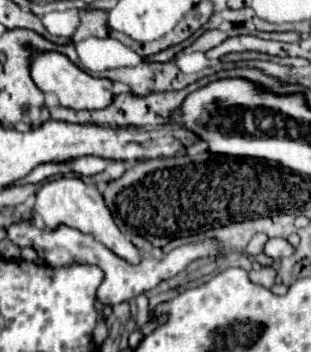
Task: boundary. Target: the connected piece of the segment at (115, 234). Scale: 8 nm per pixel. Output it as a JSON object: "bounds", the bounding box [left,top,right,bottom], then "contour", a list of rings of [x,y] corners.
{"bounds":[35,177,141,263],"contour":[[[59,177],[59,179],[49,179],[41,185],[41,189],[37,191],[37,201],[35,201],[35,215],[41,217],[41,221],[45,223],[45,227],[55,229],[57,225],[67,225],[67,227],[75,227],[83,233],[93,235],[97,241],[101,241],[105,247],[109,247],[115,255],[119,255],[121,259],[129,261],[129,263],[137,263],[141,259],[139,249],[119,231],[119,227],[115,225],[115,221],[111,219],[111,213],[107,211],[107,205],[103,203],[101,193],[93,187],[83,183],[79,177]]]}

